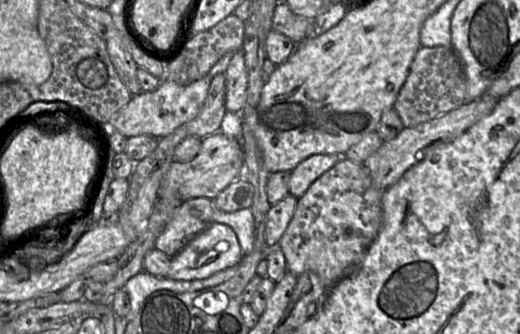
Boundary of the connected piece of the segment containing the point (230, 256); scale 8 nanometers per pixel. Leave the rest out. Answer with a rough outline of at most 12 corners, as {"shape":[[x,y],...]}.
{"shape":[[213,222],[171,258],[167,278],[205,279],[237,266],[233,229]]}

